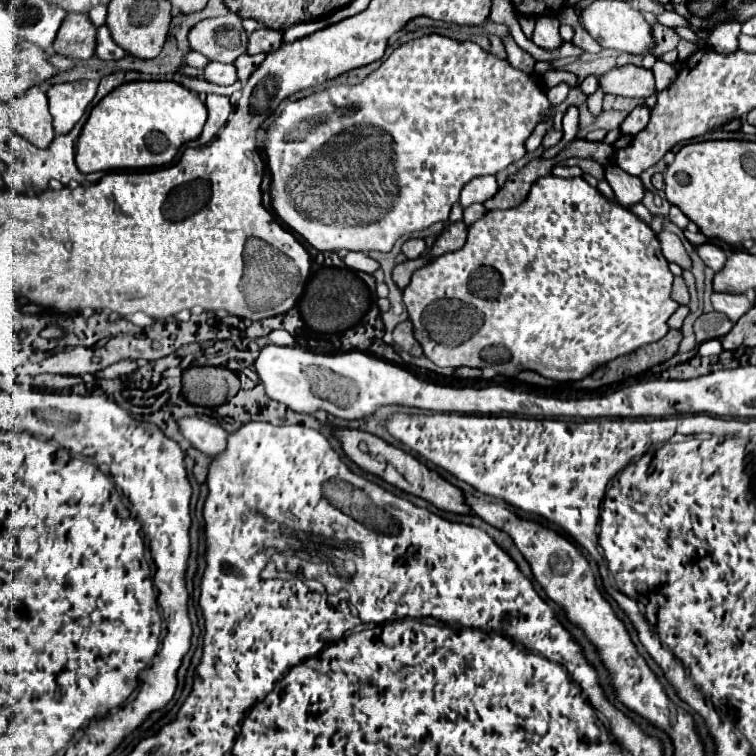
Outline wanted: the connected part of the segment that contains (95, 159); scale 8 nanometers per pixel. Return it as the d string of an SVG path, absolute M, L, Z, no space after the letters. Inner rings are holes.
M173 81L123 83L103 97L89 113L77 139L77 167L81 173L111 169L145 169L169 165L179 147L195 141L207 121L205 103Z

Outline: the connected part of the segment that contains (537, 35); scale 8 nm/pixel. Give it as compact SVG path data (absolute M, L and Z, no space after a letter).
M543 15L535 23L535 33L533 33L533 43L541 49L553 51L561 47L561 35L559 35L559 21L555 17Z

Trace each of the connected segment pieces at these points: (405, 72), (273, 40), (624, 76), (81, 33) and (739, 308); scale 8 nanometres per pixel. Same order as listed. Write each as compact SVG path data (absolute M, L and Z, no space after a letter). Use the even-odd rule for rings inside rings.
M425 35L395 49L363 83L329 85L285 105L281 115L275 117L273 125L265 129L267 145L261 147L265 165L271 173L271 207L291 231L295 231L317 251L337 253L343 249L375 249L387 253L401 235L427 229L437 221L447 221L451 205L459 199L465 183L481 175L497 175L507 165L519 161L525 155L525 139L533 133L535 125L543 121L543 113L549 109L551 103L533 75L511 67L509 61L485 53L471 41L459 43L441 35ZM351 125L375 125L375 129L391 133L391 141L395 141L395 185L399 185L399 197L395 195L395 205L387 209L387 217L379 217L379 221L371 221L371 225L323 225L323 221L311 221L307 213L299 213L299 209L295 209L299 199L291 201L291 193L287 193L287 181L295 177L295 169L299 169L299 165L303 165L311 153L319 153L319 149L323 149L331 137L339 137L339 133L343 133L343 129L351 129Z
M261 27L257 31L253 31L253 35L249 37L249 45L247 45L247 53L249 55L257 55L257 53L271 53L275 49L281 47L281 39L283 31L281 29L267 29Z
M625 65L625 67L613 67L605 75L601 75L599 87L605 95L645 99L655 93L655 79L653 73L643 67Z
M67 13L55 41L53 51L71 59L89 59L95 55L97 27L85 13Z
M713 293L711 303L715 311L727 315L733 323L739 321L751 309L751 303L747 301L745 295L733 295L733 293Z

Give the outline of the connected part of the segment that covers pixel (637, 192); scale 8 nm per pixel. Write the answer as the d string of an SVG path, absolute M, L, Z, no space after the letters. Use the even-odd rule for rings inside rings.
M617 167L605 168L605 179L607 183L611 185L613 193L615 193L615 201L623 207L633 207L635 203L641 203L643 201L643 195L645 195L645 189L643 189L643 183L639 177L633 177L629 173L625 173L623 169L619 171L613 171L618 169Z

